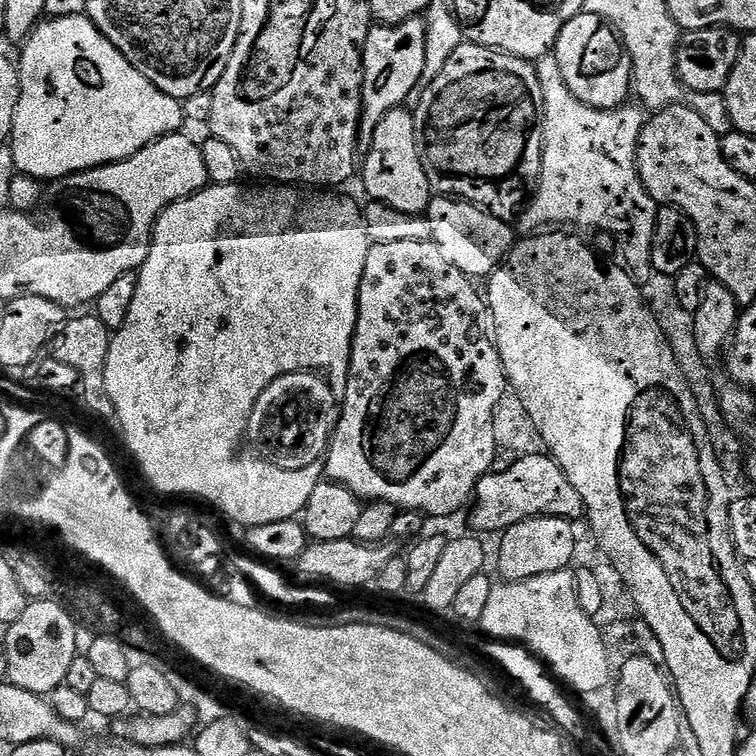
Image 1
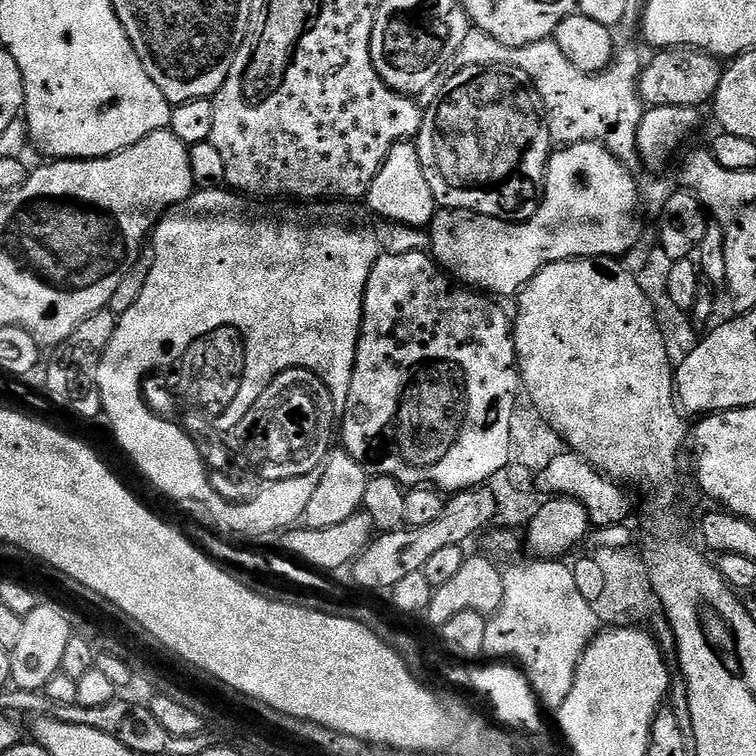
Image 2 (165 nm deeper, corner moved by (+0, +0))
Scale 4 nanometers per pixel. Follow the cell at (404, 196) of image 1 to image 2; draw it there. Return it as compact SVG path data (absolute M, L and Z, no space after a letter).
M415 143L395 144L390 154L386 154L386 162L382 162L382 170L378 170L378 178L374 178L368 191L367 204L369 210L380 220L409 224L415 228L431 225L438 205L434 194L430 194L430 182L426 182L426 174L422 174L422 162L418 158Z

